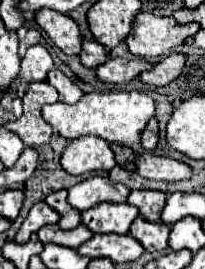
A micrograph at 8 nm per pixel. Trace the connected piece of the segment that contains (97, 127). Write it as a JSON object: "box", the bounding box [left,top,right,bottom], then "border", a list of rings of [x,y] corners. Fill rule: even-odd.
{"box":[41,91,159,151],"border":[[[139,91],[87,93],[87,95],[83,95],[83,97],[81,97],[77,103],[73,103],[73,105],[67,105],[67,103],[61,103],[61,101],[53,103],[53,105],[45,105],[45,107],[41,109],[41,113],[43,113],[43,119],[45,119],[49,125],[53,125],[55,133],[61,135],[61,137],[65,137],[65,139],[79,139],[79,137],[83,137],[83,135],[95,135],[95,137],[105,139],[107,143],[117,143],[117,145],[125,145],[125,147],[131,147],[133,143],[137,143],[137,141],[141,139],[141,145],[143,145],[147,151],[155,149],[155,145],[157,145],[157,133],[159,133],[159,129],[157,129],[157,119],[151,119],[151,117],[155,115],[155,101],[153,101],[149,95],[139,93]]]}

